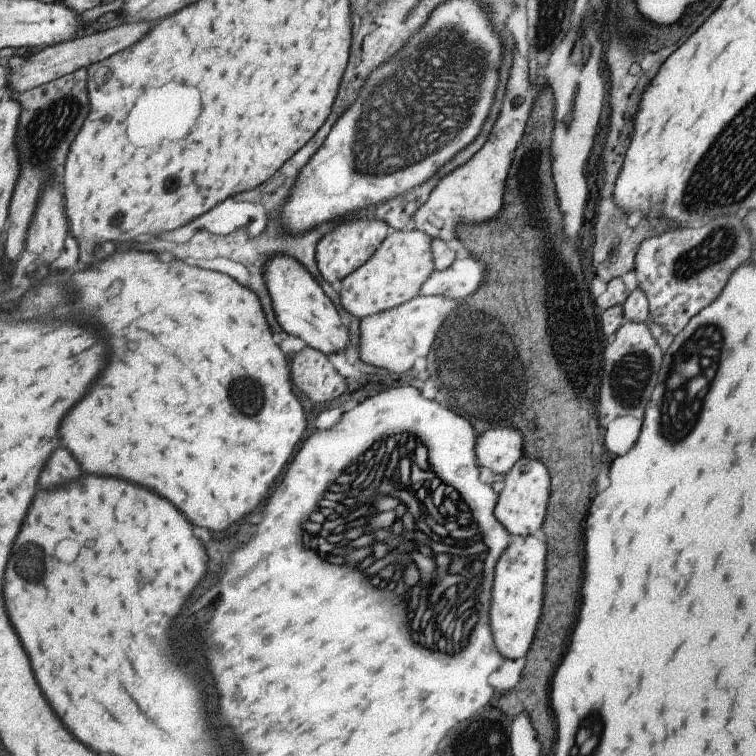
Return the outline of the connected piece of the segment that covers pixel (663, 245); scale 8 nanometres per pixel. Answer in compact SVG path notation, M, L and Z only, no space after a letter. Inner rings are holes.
M741 215L717 216L700 226L673 225L664 234L643 240L637 250L633 270L636 271L637 288L649 300L651 320L663 326L663 330L672 336L681 333L693 316L720 296L733 272L750 258L752 248L753 242Z

